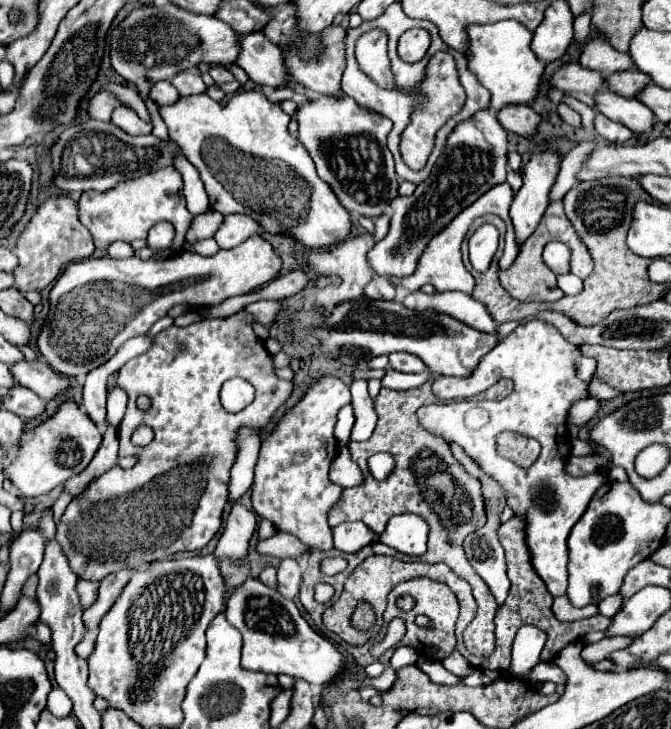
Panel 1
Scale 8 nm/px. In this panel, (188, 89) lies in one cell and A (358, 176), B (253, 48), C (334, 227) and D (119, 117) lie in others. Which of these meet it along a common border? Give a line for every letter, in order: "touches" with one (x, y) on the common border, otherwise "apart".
A: apart
B: apart
C: touches (192, 95)
D: apart

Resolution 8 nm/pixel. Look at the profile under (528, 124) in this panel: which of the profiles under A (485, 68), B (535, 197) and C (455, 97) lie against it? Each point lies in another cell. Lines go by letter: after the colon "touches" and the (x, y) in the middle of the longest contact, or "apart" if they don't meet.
A: touches (513, 104)
B: apart
C: apart

